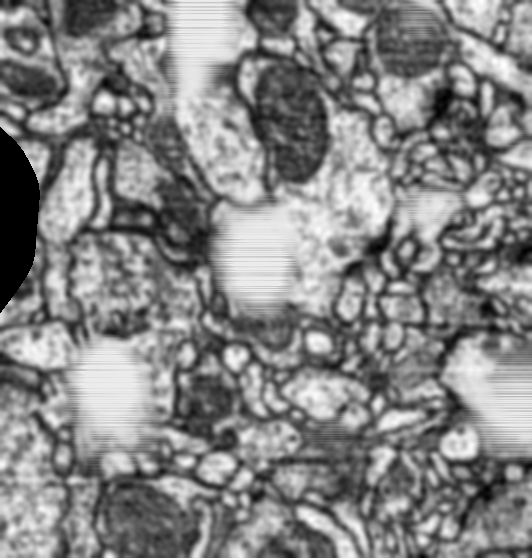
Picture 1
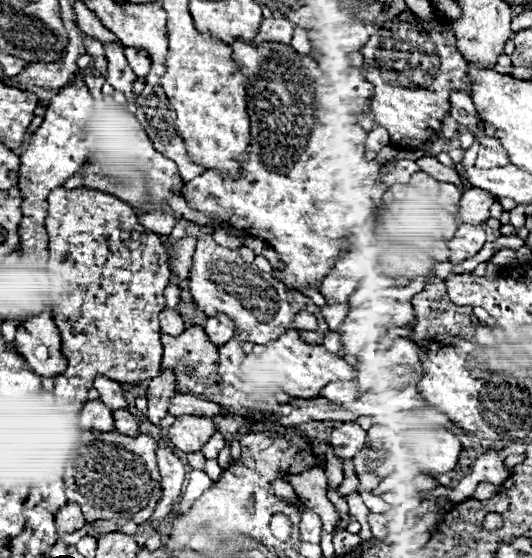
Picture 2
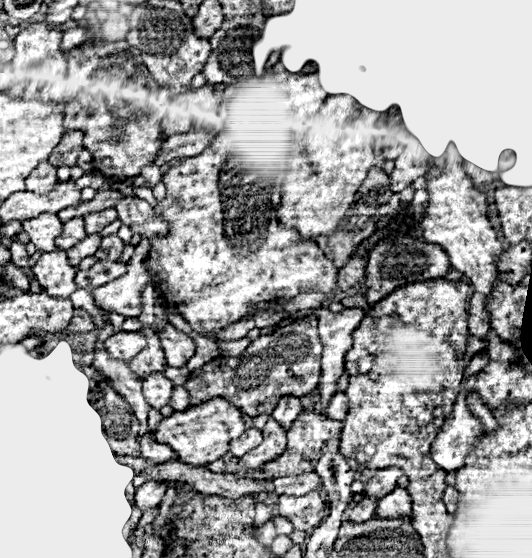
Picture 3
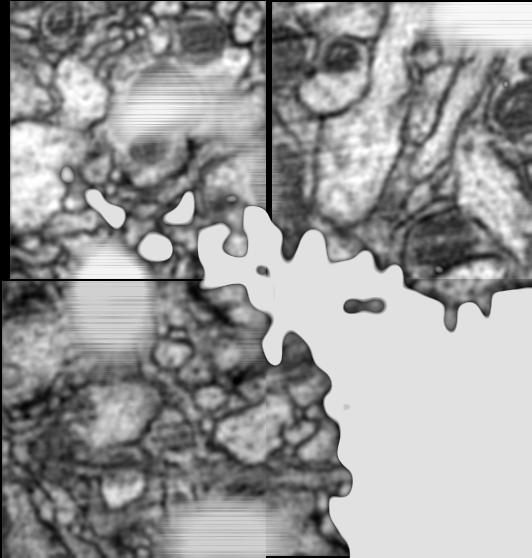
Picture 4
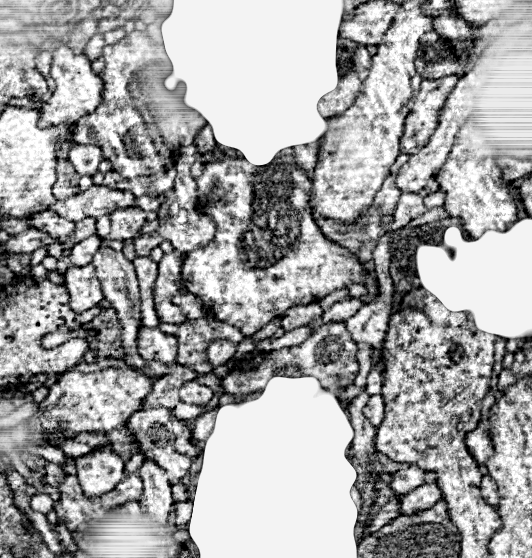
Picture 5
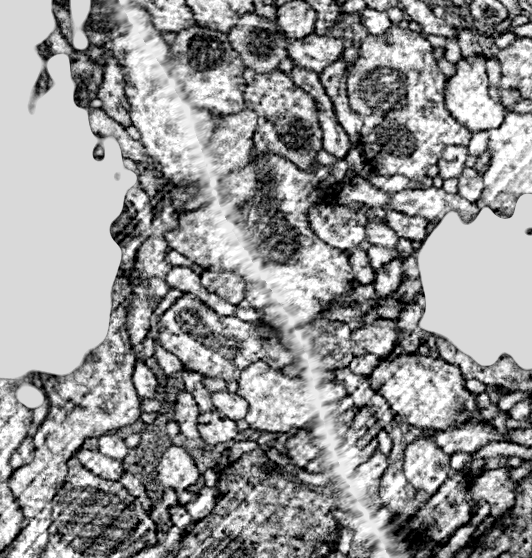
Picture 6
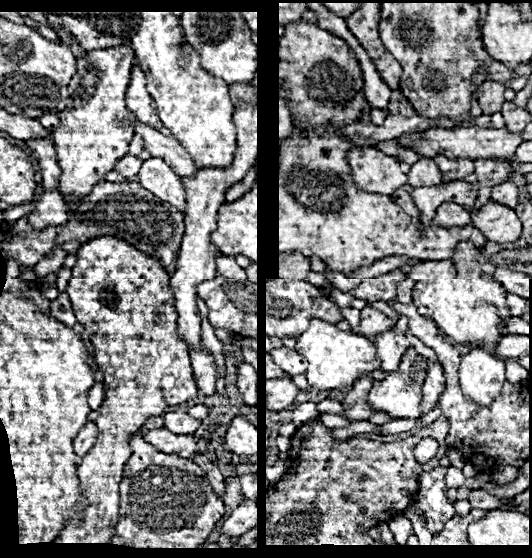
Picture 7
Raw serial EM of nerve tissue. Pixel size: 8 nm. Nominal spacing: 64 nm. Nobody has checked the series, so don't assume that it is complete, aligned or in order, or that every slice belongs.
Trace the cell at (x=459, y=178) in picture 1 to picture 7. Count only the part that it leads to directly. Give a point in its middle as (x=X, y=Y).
(x=506, y=194)

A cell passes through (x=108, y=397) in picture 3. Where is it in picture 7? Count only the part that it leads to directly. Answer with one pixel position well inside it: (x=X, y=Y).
(x=398, y=394)

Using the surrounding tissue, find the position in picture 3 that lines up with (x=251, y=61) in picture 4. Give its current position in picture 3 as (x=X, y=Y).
(x=210, y=57)

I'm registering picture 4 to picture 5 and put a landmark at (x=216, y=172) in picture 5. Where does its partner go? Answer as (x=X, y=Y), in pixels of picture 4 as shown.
(x=226, y=175)

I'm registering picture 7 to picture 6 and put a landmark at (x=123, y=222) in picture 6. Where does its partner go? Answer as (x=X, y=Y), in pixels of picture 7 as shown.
(x=161, y=220)

